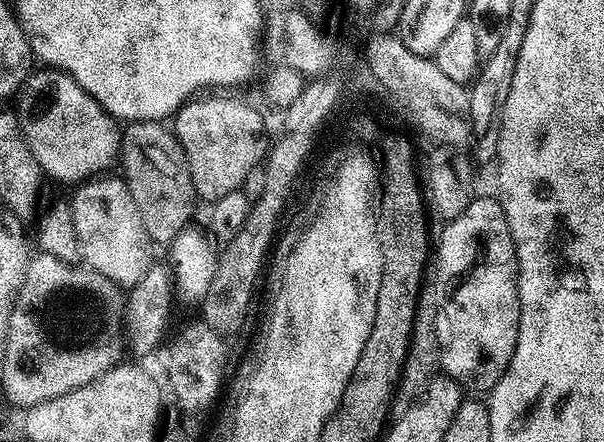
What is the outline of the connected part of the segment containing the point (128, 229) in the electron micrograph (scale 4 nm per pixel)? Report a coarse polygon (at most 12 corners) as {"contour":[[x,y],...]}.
{"contour":[[120,175],[72,189],[84,263],[128,290],[154,263]]}

